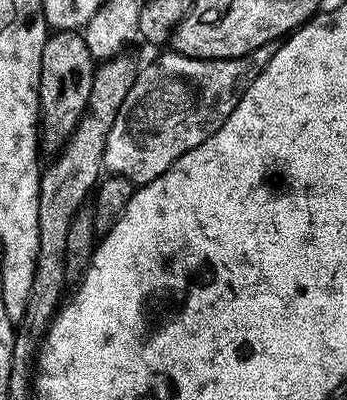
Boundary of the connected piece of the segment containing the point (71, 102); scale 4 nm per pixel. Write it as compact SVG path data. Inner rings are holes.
M54 31L46 39L41 53L40 88L37 89L41 108L39 144L44 153L58 153L68 142L89 104L95 74L95 59L80 31Z

